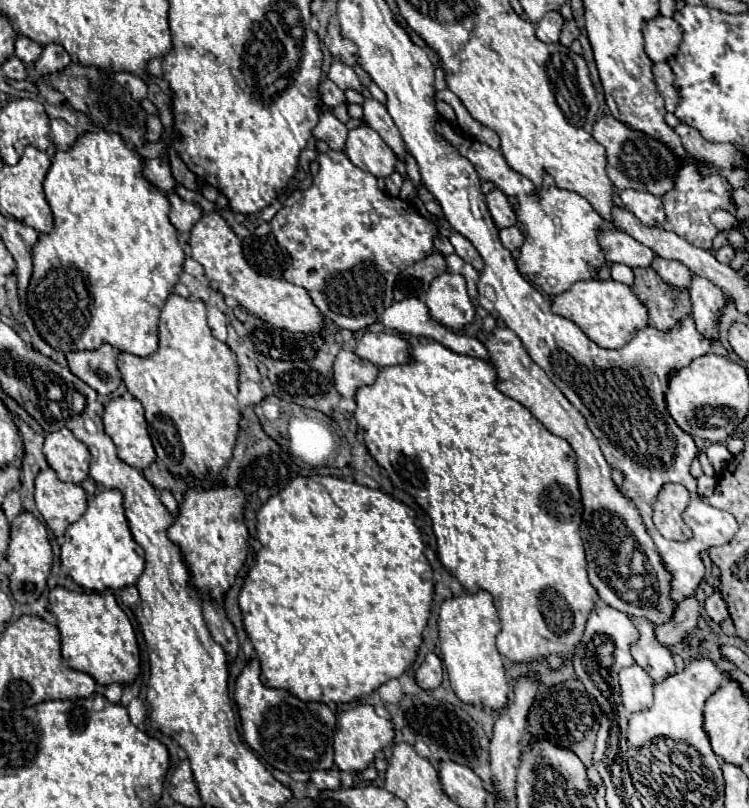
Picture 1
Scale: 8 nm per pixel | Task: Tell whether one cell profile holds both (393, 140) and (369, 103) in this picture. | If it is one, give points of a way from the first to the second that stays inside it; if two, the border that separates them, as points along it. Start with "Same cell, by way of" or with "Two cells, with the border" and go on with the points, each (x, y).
Same cell, by way of (377, 124)

